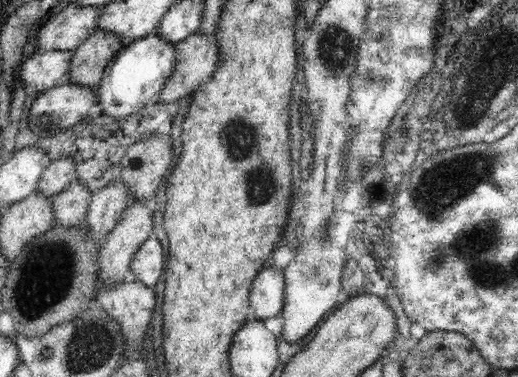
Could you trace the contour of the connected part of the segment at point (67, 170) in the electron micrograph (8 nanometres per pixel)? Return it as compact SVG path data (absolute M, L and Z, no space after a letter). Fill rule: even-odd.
M64 155L64 157L58 157L58 159L46 163L35 191L42 191L46 197L52 197L76 182L79 179L79 173L76 171L72 156Z

